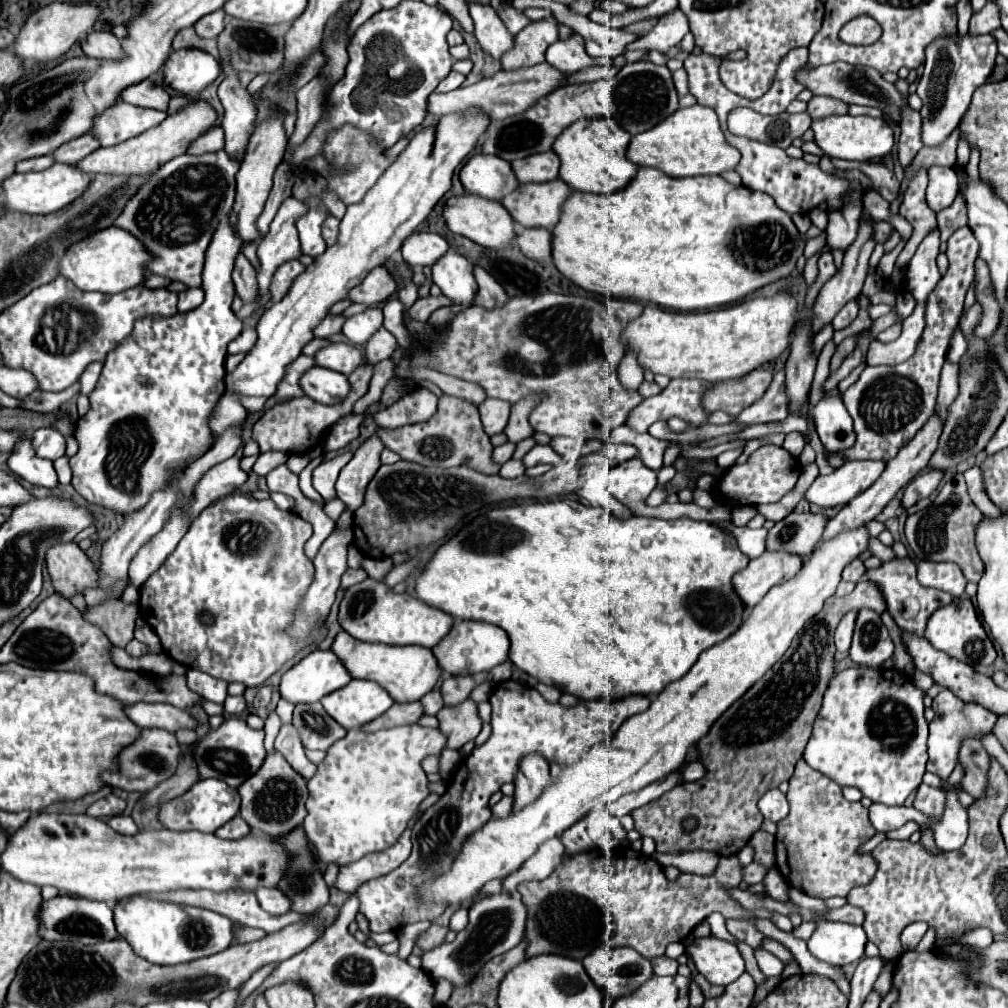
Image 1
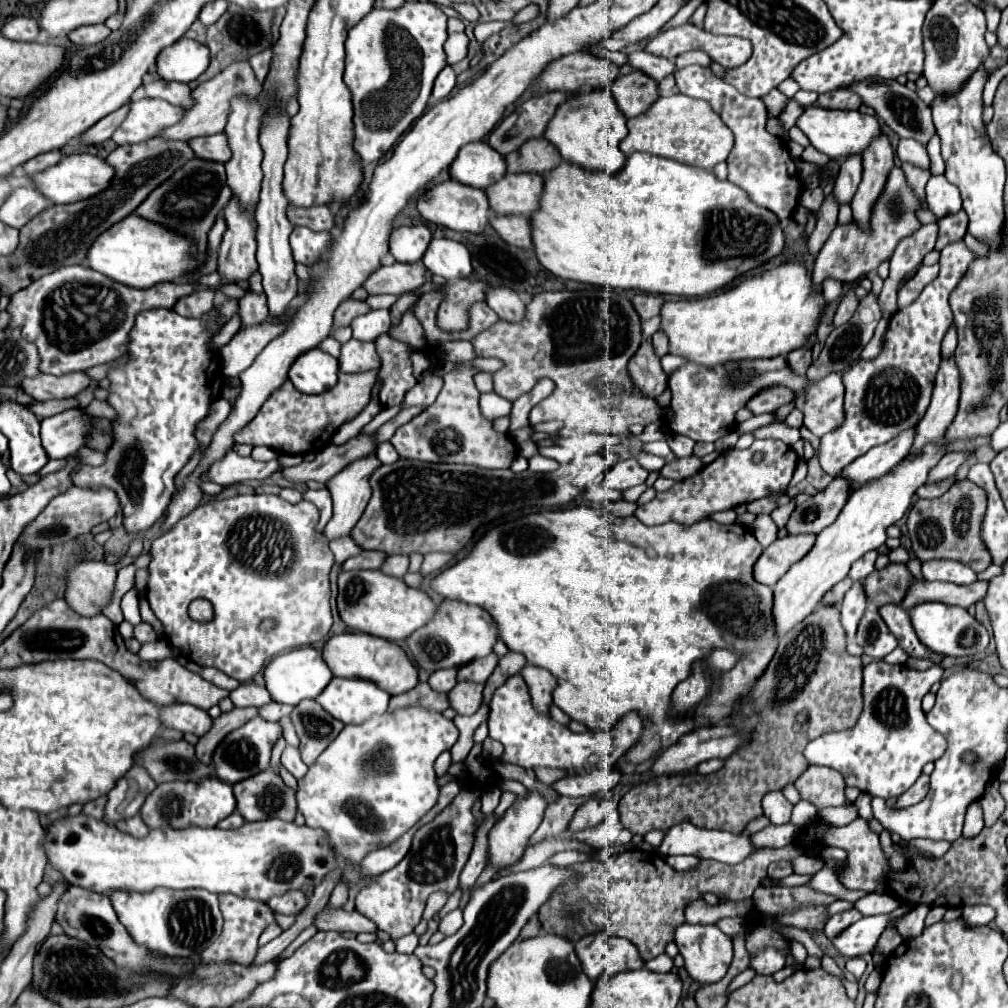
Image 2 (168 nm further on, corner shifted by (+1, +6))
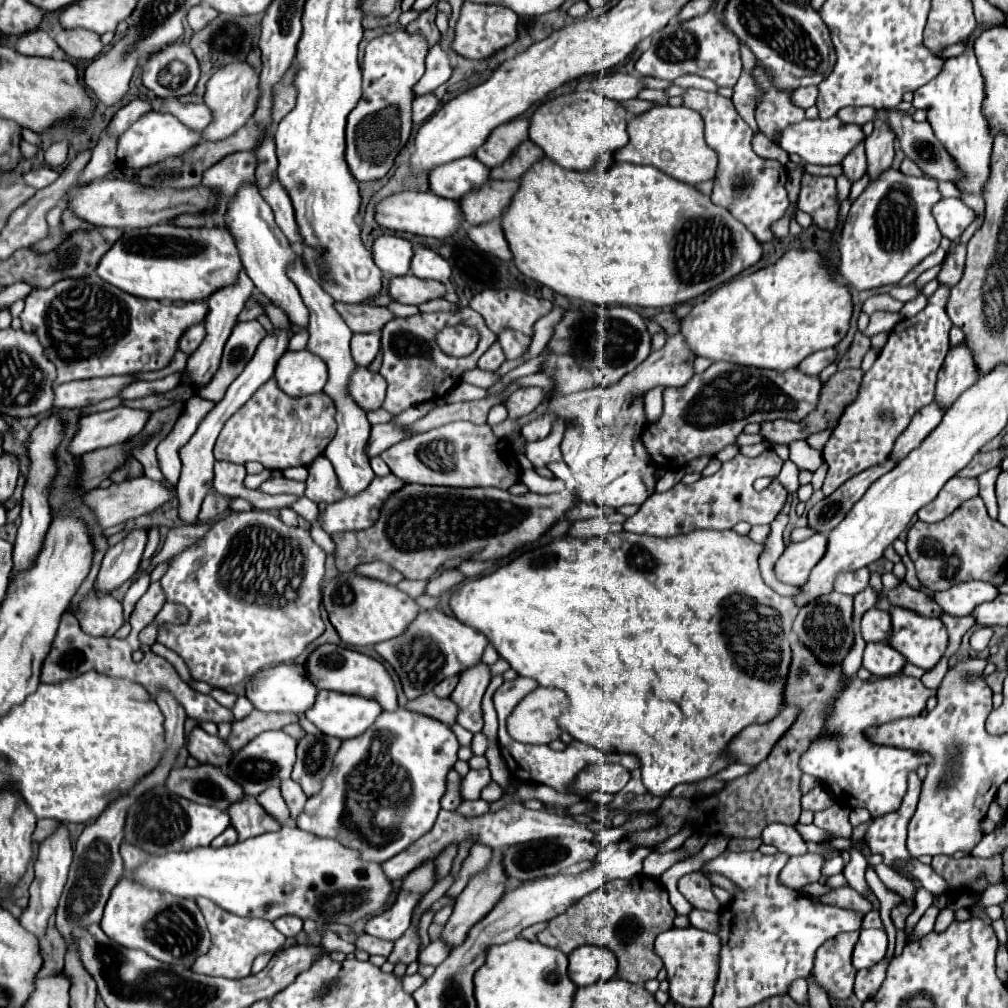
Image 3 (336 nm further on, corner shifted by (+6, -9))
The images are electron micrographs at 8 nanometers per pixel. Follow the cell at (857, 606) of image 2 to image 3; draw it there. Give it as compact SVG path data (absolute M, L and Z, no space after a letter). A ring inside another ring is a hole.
M868 585L862 593L858 593L854 597L854 621L858 623L860 617L864 615L864 611L868 611L870 607L874 607L878 603L878 593Z

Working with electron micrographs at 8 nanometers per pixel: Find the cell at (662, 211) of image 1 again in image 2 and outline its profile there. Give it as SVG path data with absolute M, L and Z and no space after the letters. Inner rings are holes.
M631 154L617 176L585 172L561 162L545 176L541 208L531 216L533 246L539 262L559 278L649 294L701 298L729 286L737 276L759 268L785 248L783 228L769 212L741 192L735 184L719 180L713 172L685 166L651 154Z

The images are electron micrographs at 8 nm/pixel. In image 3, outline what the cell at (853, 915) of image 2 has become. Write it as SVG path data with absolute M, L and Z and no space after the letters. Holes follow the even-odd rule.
M840 933L816 951L816 963L810 975L830 999L846 1001L854 993L856 969L852 967L852 951L856 941L858 933Z

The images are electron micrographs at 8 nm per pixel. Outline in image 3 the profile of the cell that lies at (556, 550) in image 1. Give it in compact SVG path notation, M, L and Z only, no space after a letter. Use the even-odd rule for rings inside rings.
M708 529L666 539L626 531L612 533L608 539L562 537L550 541L548 545L528 547L508 565L498 567L488 575L464 581L452 591L450 607L458 621L480 629L518 675L536 679L542 687L566 691L566 695L572 699L572 707L562 717L562 731L568 731L574 739L594 745L604 753L634 753L640 759L644 787L650 795L664 799L676 785L698 783L732 765L734 757L728 753L730 741L744 727L752 723L768 723L784 709L784 679L788 677L788 663L792 663L790 637L796 603L792 603L792 597L780 597L762 581L758 569L758 557L762 551L764 545L754 543L750 537L742 537L734 531Z

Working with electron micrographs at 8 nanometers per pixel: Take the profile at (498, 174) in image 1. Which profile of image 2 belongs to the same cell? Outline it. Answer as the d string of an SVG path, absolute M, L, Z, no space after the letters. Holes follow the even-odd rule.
M473 142L459 150L449 172L453 180L483 190L501 180L507 174L507 168L505 158L497 150L489 148L485 142Z

